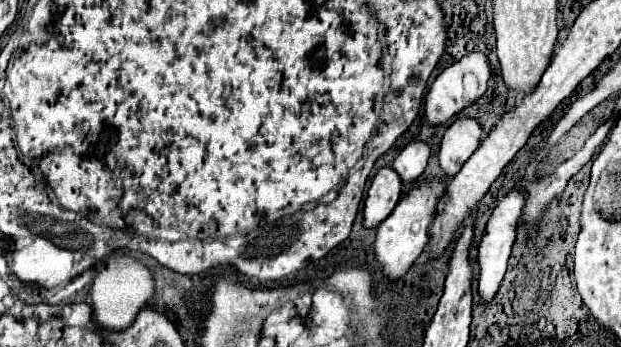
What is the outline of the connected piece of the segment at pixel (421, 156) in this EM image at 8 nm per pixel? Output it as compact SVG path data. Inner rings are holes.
M409 142L393 162L395 172L401 176L405 184L413 184L425 170L429 160L429 144L427 142Z

